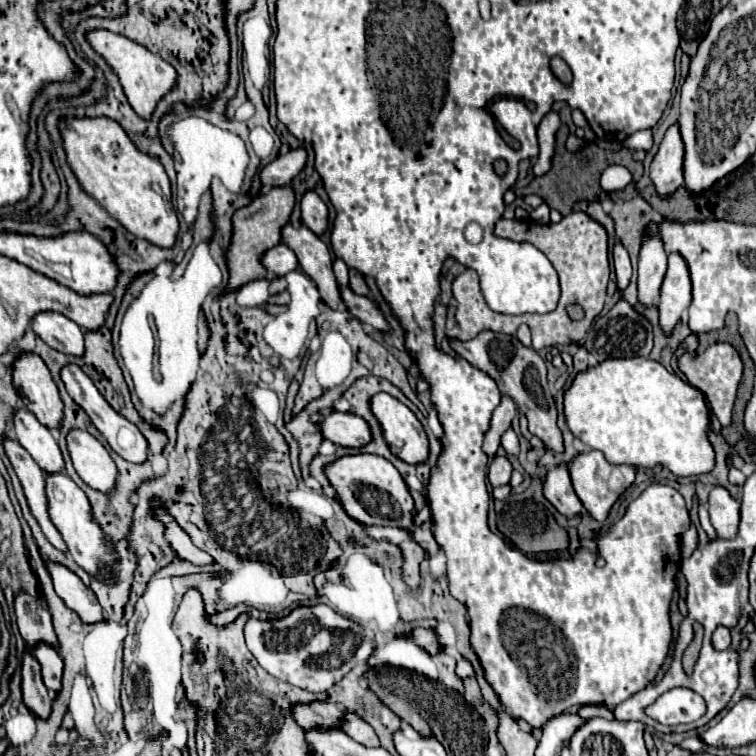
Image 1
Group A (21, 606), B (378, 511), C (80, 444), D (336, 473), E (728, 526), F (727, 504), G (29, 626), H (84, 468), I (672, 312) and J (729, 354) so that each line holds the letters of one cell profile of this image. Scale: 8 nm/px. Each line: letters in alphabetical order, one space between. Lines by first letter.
A G
B D
C H
E F
I
J

